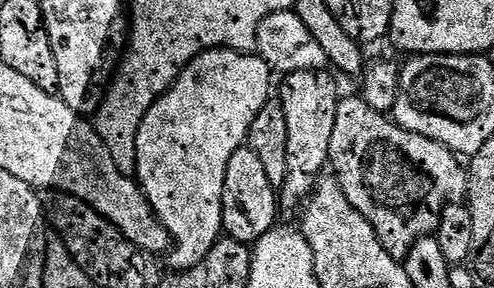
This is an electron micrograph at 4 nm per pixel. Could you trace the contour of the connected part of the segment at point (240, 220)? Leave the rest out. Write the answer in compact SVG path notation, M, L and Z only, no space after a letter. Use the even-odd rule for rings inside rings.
M250 146L239 148L230 160L224 183L224 232L227 239L252 246L270 229L277 227L276 196L278 190L266 176L258 154Z

